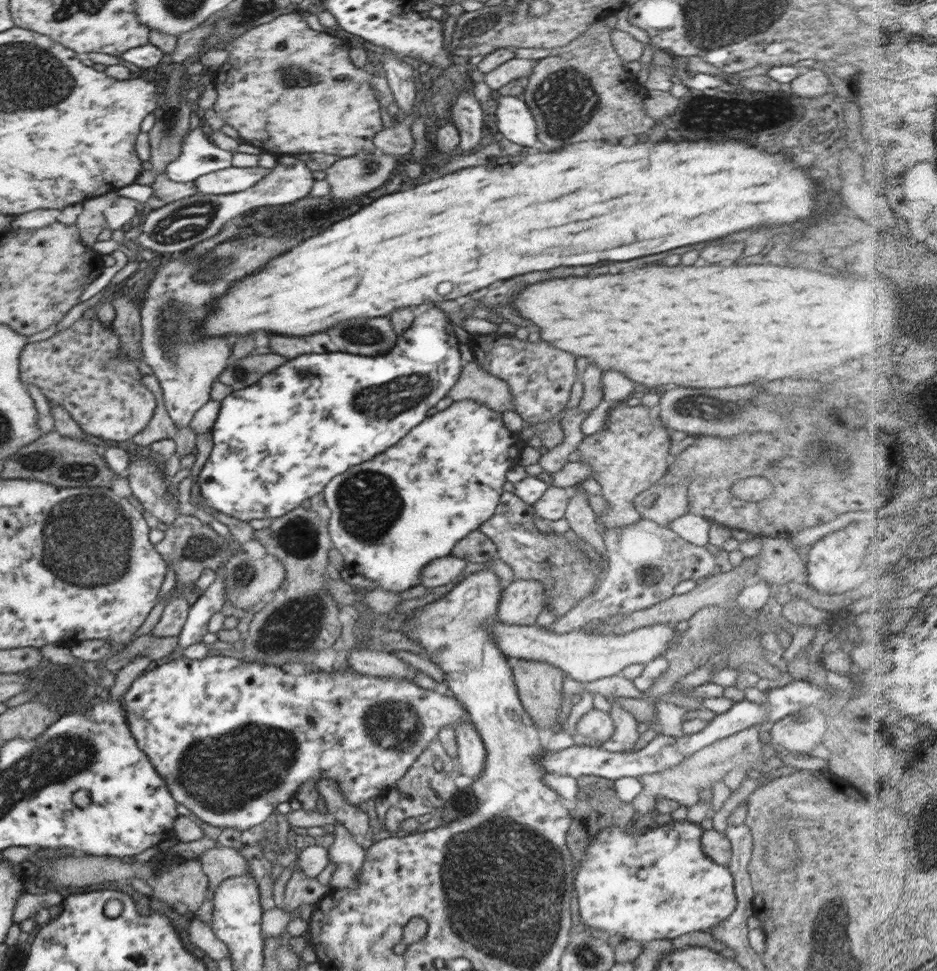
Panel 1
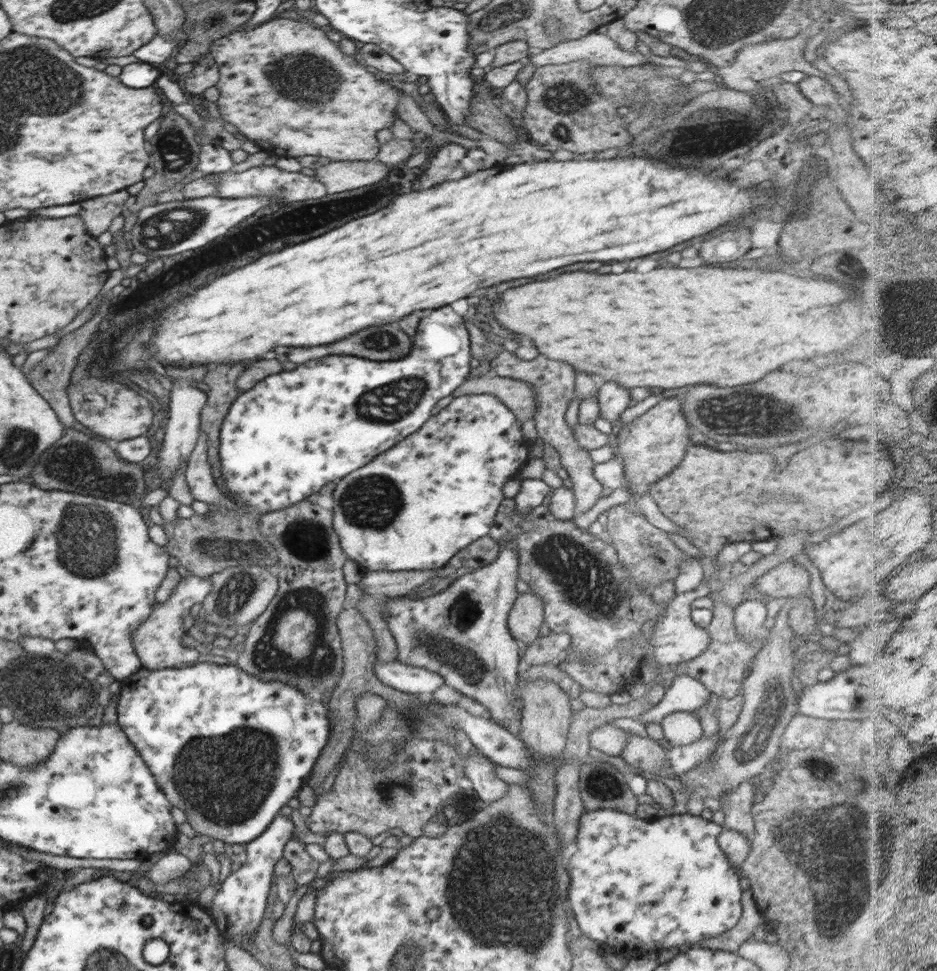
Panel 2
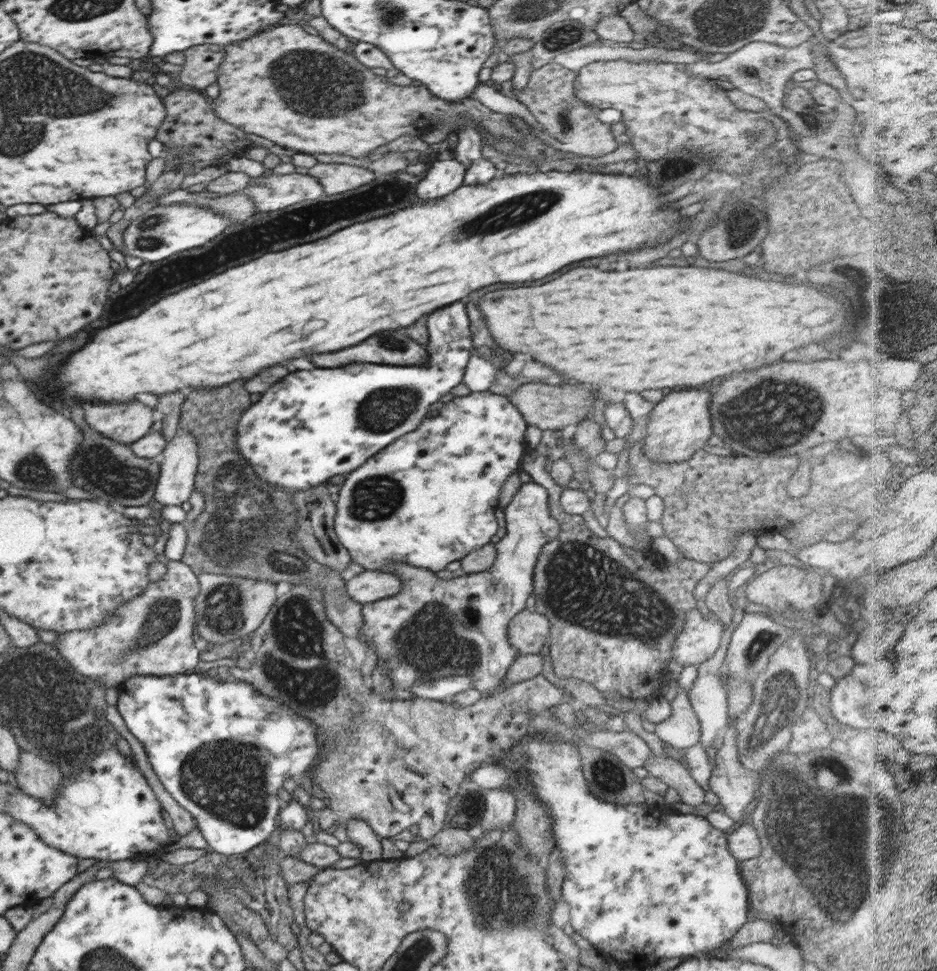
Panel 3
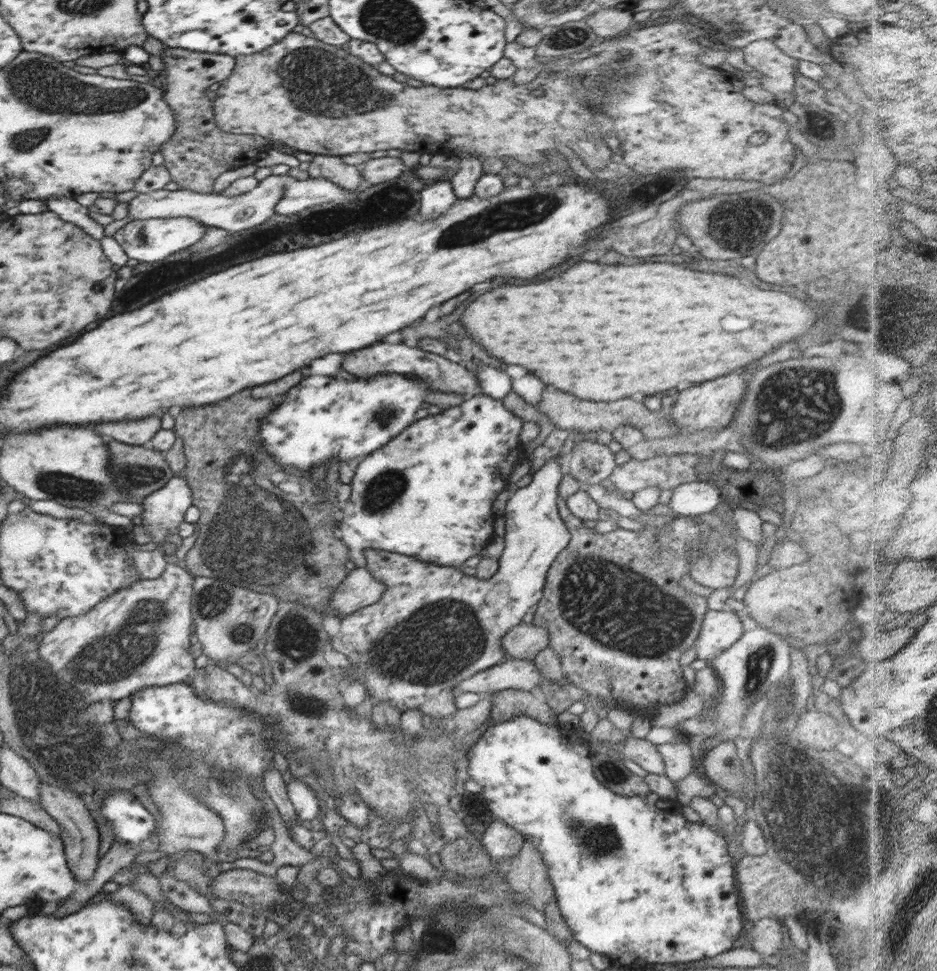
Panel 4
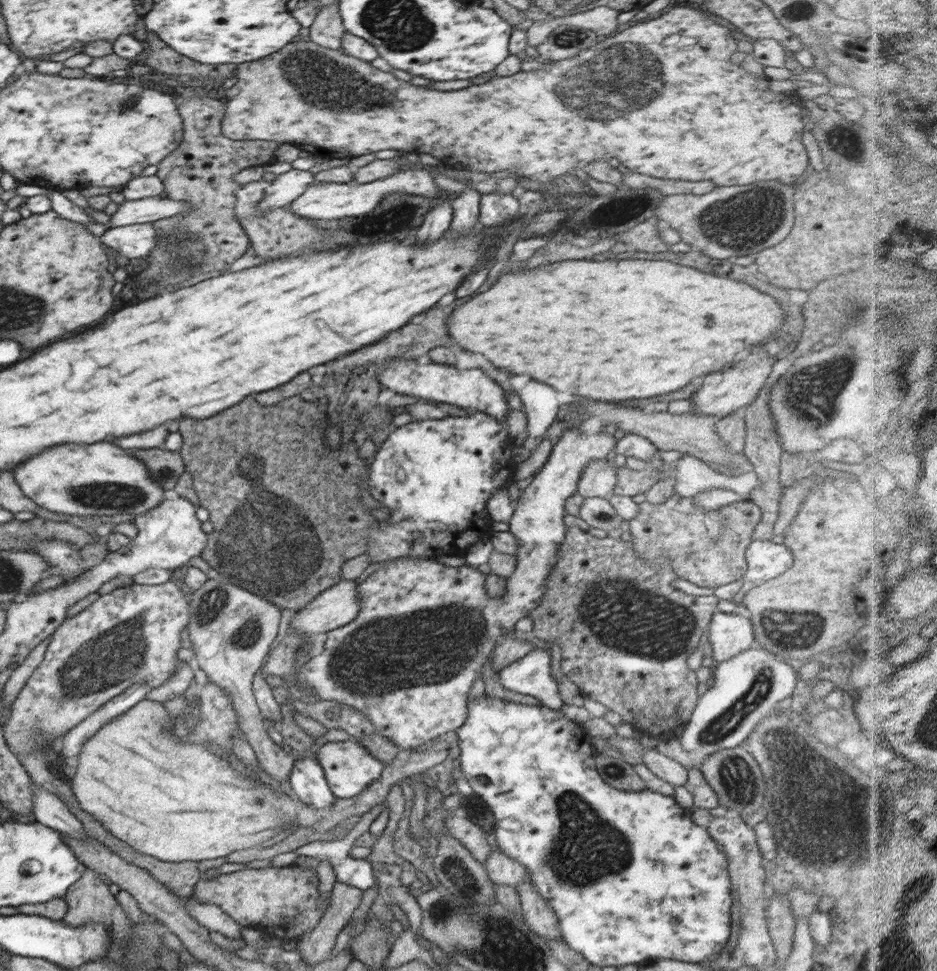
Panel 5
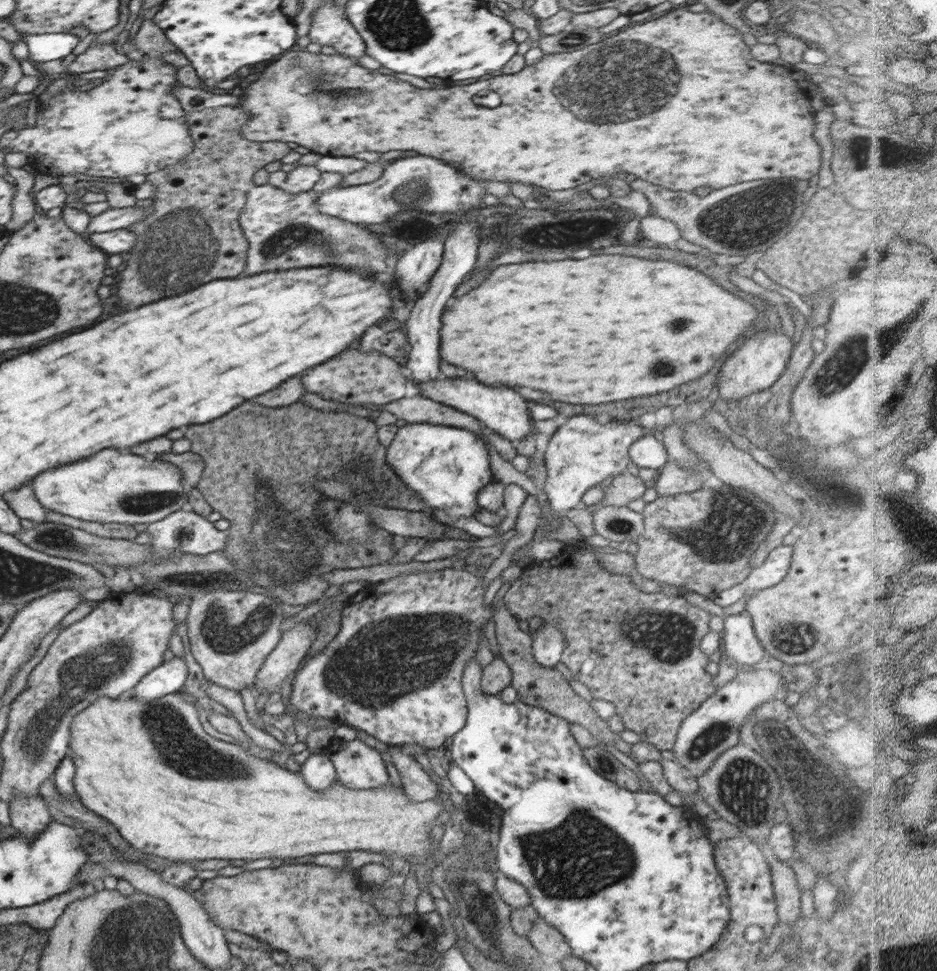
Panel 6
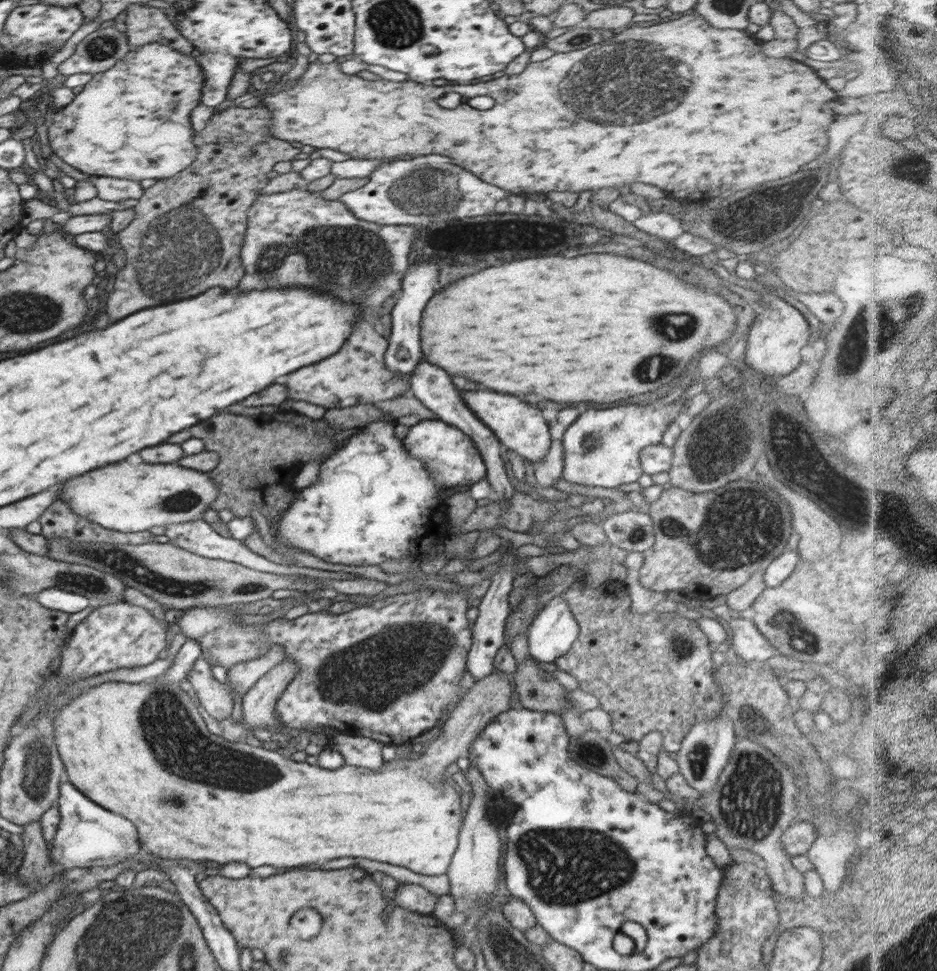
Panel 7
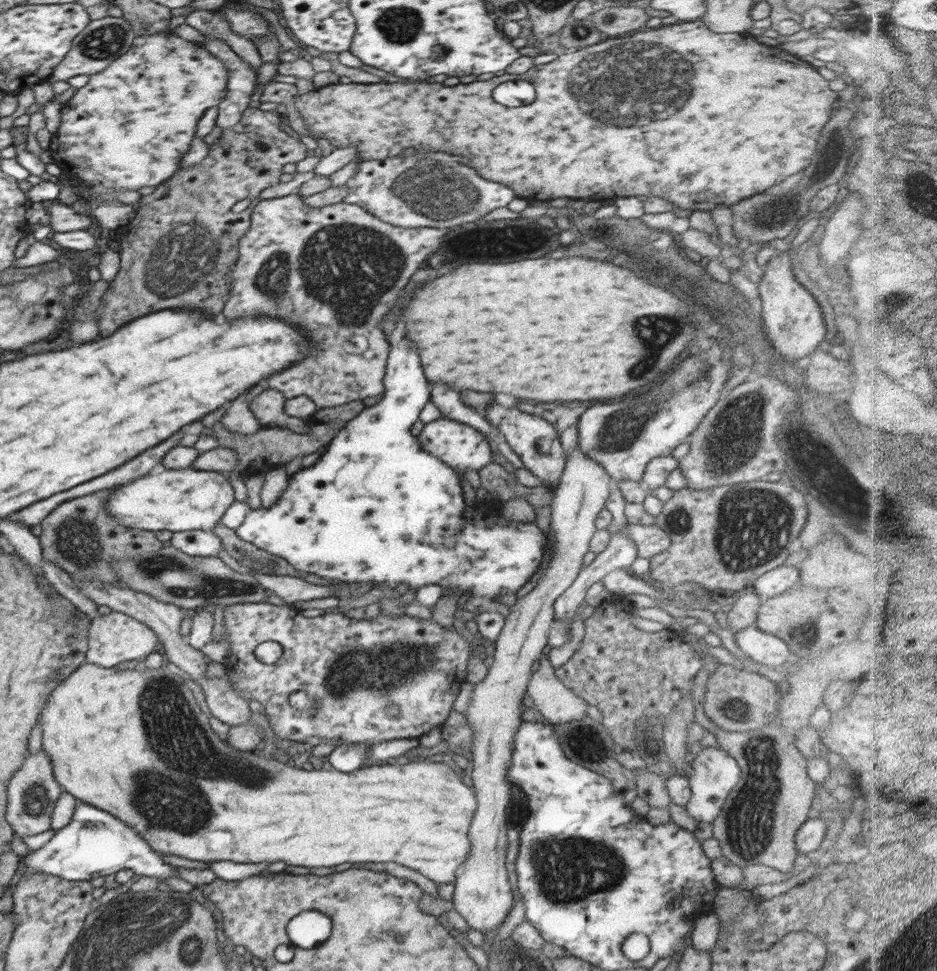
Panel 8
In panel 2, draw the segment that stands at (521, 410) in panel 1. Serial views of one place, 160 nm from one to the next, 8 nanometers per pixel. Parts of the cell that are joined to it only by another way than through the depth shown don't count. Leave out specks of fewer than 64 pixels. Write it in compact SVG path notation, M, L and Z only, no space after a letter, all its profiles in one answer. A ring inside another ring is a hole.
M505 348L490 364L492 370L498 376L522 380L531 385L533 390L536 391L537 413L533 419L536 421L538 437L542 439L543 443L548 443L548 445L554 447L560 455L561 466L573 484L571 489L576 498L576 507L574 507L576 515L586 513L603 497L603 486L592 474L594 462L589 456L589 451L576 444L574 430L566 423L564 417L566 416L566 407L569 400L576 397L574 395L574 376L576 376L574 368L564 364L564 362L548 360L544 356L538 356L536 360L531 361L520 360L515 353L510 353Z

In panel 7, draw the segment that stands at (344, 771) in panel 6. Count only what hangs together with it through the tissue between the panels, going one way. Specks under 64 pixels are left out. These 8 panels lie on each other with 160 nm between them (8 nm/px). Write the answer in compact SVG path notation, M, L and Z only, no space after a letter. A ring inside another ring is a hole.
M340 732L329 738L330 749L344 757L344 765L378 770L385 763L382 757L383 742Z

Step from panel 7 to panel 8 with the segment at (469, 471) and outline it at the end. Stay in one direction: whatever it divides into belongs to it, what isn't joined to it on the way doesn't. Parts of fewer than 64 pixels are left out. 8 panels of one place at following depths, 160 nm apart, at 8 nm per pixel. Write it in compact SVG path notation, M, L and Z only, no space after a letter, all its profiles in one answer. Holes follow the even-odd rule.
M434 420L422 428L422 434L418 436L421 449L428 454L442 460L444 464L458 473L466 472L468 469L480 471L484 466L494 461L494 452L488 440L478 432L476 428L454 420Z

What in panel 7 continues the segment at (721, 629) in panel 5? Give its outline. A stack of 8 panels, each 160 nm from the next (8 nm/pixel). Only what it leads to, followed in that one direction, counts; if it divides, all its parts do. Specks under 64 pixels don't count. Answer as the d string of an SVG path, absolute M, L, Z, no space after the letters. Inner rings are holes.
M745 617L735 618L729 622L732 628L732 644L738 656L744 660L756 660L764 662L776 654L776 650L770 646L770 641L756 629L756 625Z

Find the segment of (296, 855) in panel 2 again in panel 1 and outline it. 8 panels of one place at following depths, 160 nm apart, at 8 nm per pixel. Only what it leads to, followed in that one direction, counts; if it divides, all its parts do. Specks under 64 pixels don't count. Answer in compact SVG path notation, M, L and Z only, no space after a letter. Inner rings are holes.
M294 862L292 876L288 880L284 893L284 912L295 914L300 906L317 904L330 891L330 886L321 885L318 879L309 878Z

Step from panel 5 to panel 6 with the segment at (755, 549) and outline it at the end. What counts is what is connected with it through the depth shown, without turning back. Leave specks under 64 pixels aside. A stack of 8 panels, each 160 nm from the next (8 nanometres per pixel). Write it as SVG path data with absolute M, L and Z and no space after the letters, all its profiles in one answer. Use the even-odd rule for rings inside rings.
M780 546L770 552L768 562L758 565L756 569L752 569L747 577L747 584L752 586L750 582L756 582L760 586L774 586L782 581L791 569L791 553L788 552L788 546Z

